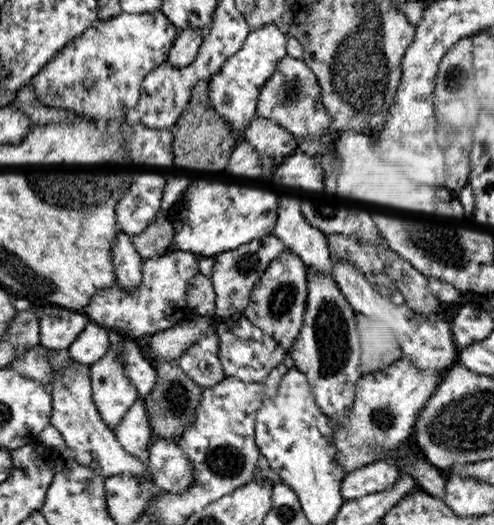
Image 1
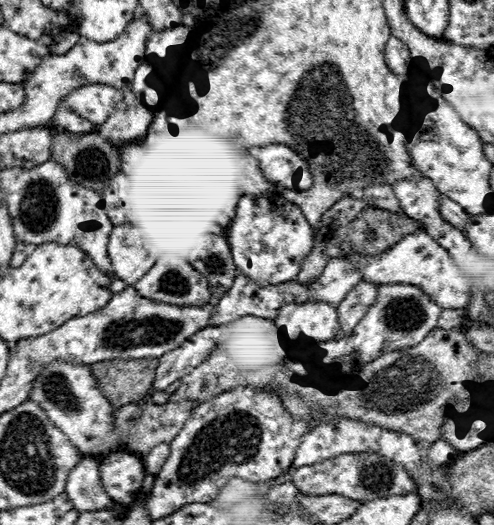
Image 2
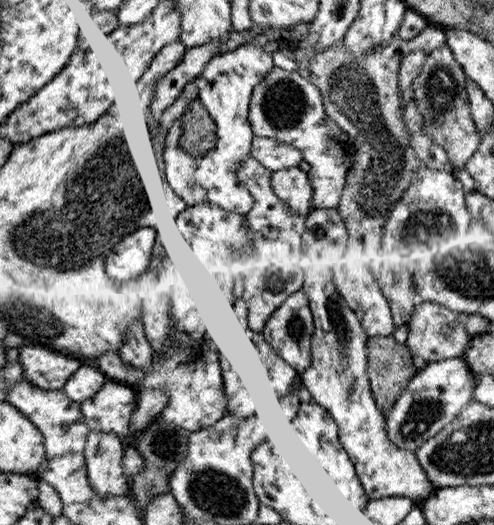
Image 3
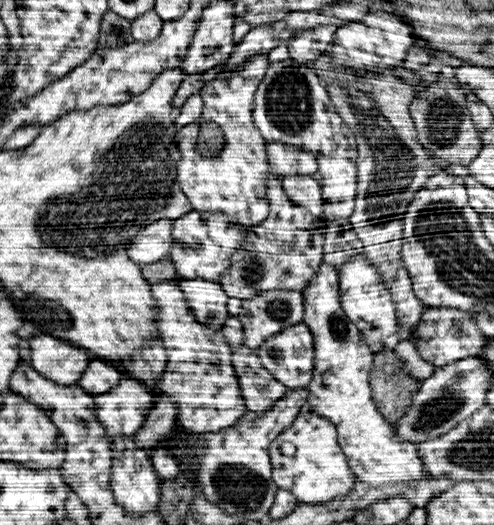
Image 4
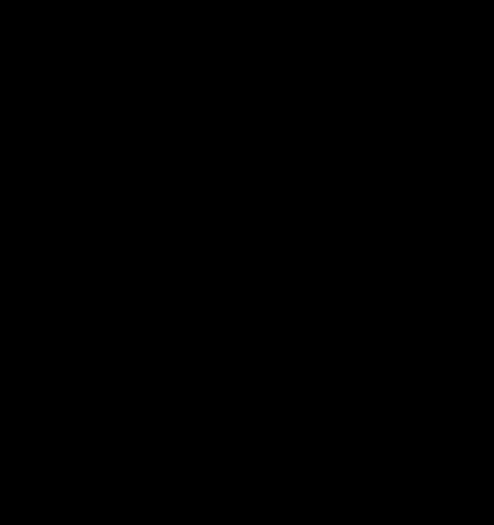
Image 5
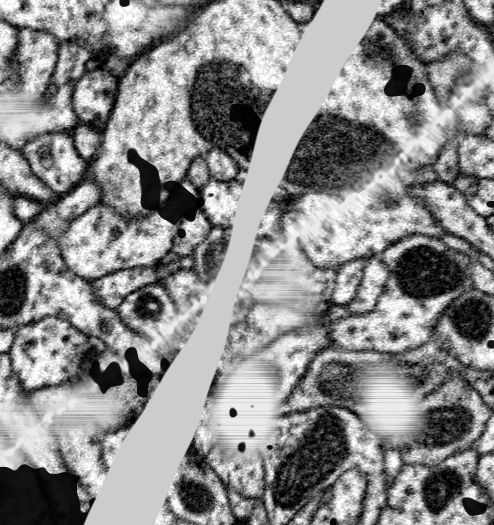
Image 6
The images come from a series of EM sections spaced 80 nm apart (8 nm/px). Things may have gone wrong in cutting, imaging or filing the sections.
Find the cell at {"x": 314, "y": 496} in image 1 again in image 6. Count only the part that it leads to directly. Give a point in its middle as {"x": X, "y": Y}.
{"x": 46, "y": 353}

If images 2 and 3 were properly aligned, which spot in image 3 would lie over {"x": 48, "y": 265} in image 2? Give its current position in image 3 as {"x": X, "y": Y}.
{"x": 276, "y": 490}

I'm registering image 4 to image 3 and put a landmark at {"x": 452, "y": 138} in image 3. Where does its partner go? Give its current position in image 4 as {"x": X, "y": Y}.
{"x": 457, "y": 146}

